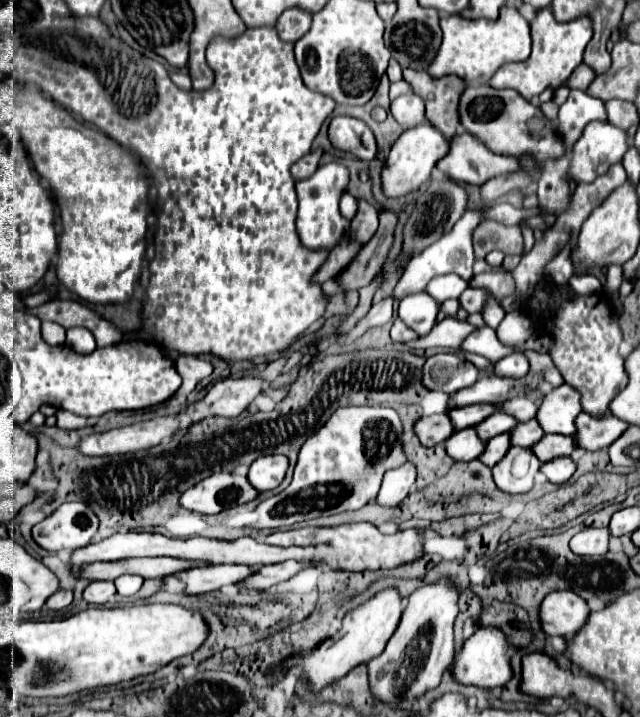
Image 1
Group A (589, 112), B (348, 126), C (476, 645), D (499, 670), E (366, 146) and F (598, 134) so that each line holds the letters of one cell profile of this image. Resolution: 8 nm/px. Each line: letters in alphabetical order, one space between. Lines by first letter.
A
B E
C D
F

